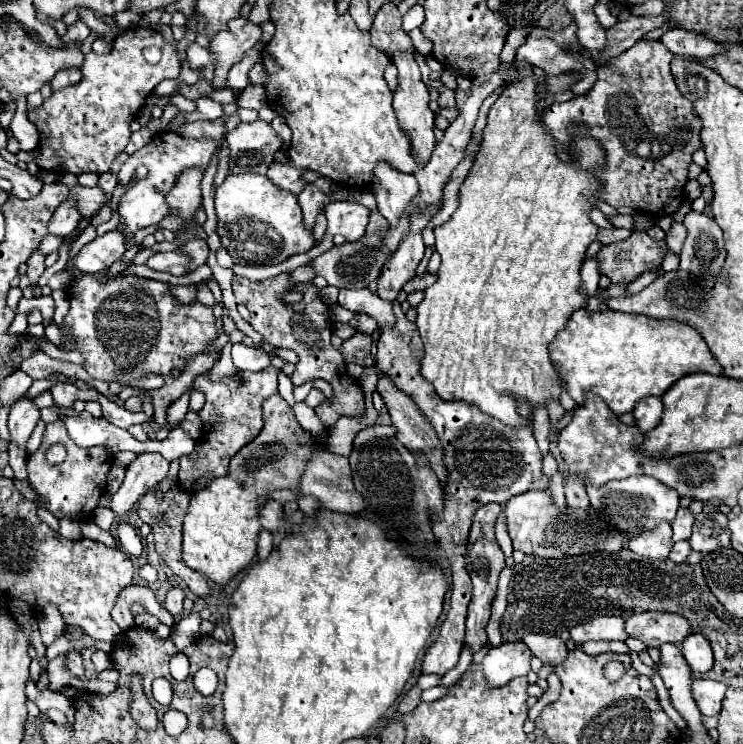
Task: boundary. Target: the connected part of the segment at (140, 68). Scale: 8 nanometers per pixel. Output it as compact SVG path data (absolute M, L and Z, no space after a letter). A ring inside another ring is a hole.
M151 27L127 29L115 39L109 55L97 55L93 51L85 55L83 79L77 85L53 91L39 107L29 109L27 117L39 131L39 169L73 175L109 171L113 159L127 147L131 135L129 123L145 105L149 93L163 79L179 77L179 57L177 53L163 53L165 47L163 37ZM149 45L161 49L161 61L155 65L147 63L143 57L143 49Z

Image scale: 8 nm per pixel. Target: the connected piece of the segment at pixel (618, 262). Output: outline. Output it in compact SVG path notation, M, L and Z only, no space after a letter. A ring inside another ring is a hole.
M633 233L625 241L617 241L613 245L603 245L597 253L597 263L599 263L601 275L607 275L613 283L625 283L627 285L647 271L661 271L661 261L667 253L667 245L657 243L657 241L655 241L655 245L651 245L649 239L651 237L647 233Z

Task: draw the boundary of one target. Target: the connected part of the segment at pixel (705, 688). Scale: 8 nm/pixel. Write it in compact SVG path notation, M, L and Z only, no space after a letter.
M695 679L691 687L693 687L693 697L697 701L697 707L703 715L711 717L721 711L721 701L727 689L725 683L713 679Z

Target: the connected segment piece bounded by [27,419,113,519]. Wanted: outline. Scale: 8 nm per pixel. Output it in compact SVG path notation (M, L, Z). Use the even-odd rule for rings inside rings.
M57 419L53 423L47 423L41 447L33 455L29 455L29 459L27 459L27 473L29 473L31 487L47 501L45 509L49 509L57 519L63 519L63 517L83 519L97 507L99 497L103 495L101 487L105 487L111 463L113 463L113 455L105 447L101 447L101 445L95 445L95 447L89 447L89 449L77 447L69 439L63 421ZM55 443L63 443L63 447L67 449L67 457L59 465L49 465L47 459L45 459L45 453Z

